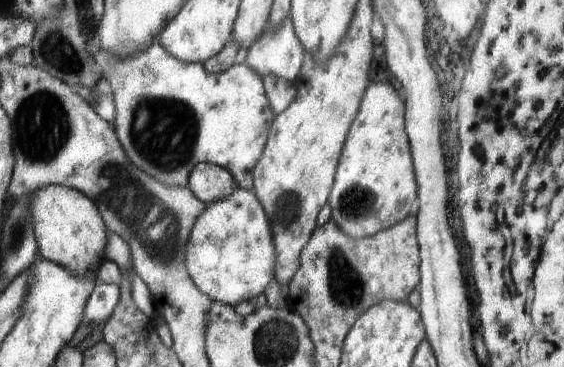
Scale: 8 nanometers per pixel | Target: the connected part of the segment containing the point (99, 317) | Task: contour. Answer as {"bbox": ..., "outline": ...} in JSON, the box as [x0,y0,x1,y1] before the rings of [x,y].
{"bbox":[82,282,120,327],"outline":[[[96,282],[83,308],[82,323],[89,327],[99,327],[111,317],[120,298],[120,287],[114,284]]]}

